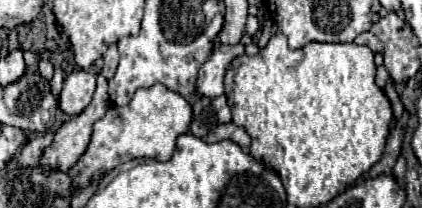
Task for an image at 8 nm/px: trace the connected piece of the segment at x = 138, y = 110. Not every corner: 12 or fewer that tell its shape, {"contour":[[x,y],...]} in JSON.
{"contour":[[164,85],[138,89],[94,123],[68,173],[82,189],[130,159],[168,161],[192,107]]}

